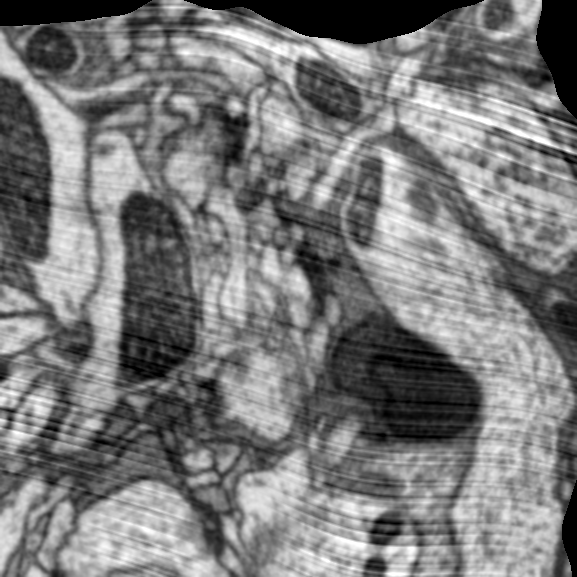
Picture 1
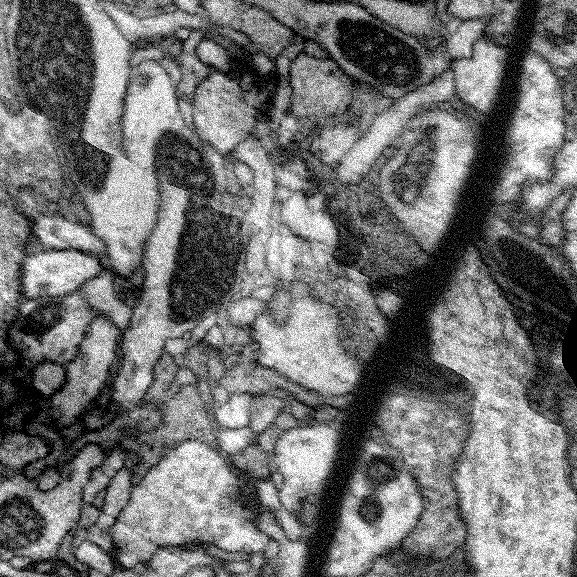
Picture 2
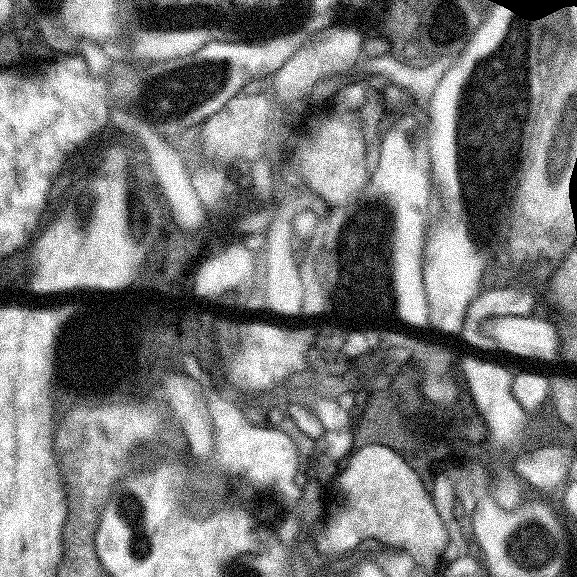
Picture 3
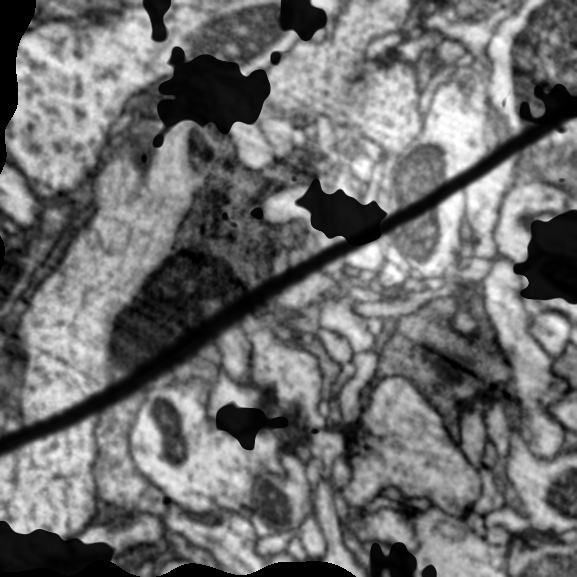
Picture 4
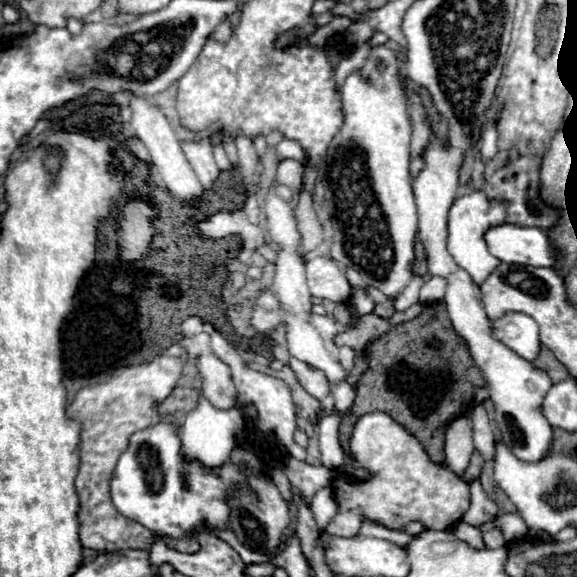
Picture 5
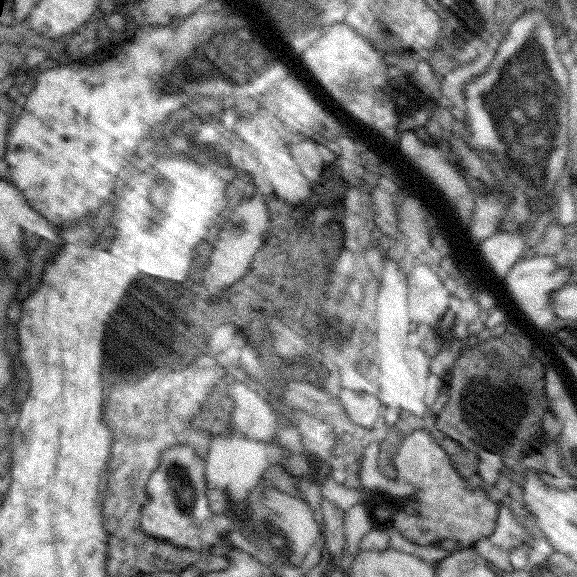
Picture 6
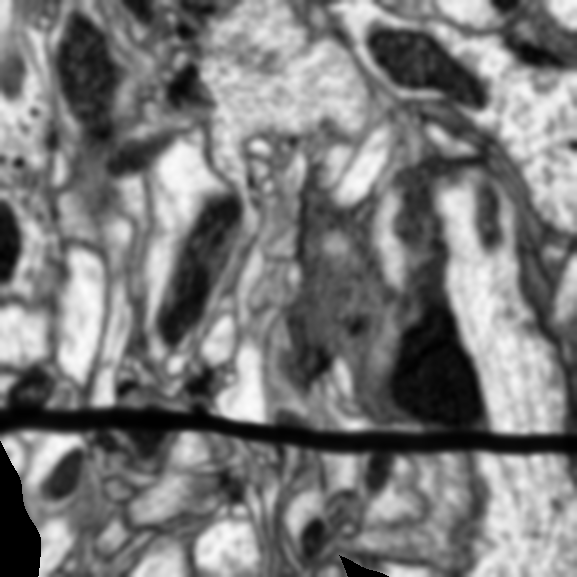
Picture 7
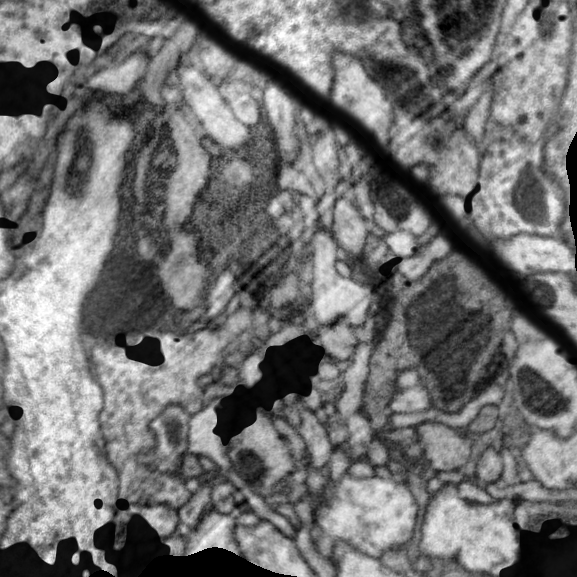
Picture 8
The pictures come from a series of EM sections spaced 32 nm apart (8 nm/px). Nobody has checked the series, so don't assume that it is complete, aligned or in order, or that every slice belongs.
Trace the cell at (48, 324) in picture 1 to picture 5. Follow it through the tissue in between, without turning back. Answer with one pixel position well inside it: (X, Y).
(509, 244)

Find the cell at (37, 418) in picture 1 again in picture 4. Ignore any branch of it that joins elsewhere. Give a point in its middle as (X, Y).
(535, 386)

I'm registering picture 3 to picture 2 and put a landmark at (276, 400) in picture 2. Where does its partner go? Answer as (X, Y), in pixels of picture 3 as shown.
(294, 405)

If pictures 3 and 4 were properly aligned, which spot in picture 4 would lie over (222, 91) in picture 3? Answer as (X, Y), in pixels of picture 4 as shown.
(285, 35)

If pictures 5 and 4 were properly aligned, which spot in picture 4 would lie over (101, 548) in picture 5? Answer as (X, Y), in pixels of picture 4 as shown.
(119, 506)

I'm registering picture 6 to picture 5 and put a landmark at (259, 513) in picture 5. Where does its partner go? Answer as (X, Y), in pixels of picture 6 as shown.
(291, 530)

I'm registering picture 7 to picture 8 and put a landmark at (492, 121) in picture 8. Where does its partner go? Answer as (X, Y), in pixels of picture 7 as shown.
(46, 166)

